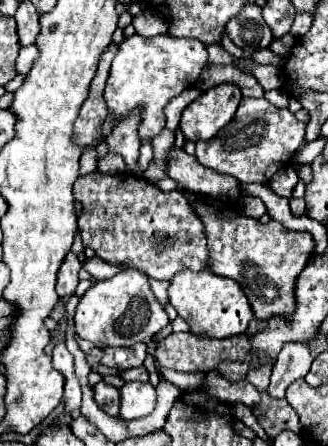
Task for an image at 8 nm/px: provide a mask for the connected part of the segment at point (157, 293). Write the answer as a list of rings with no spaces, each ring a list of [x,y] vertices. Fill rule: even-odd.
[[[149,278],[149,284],[151,284],[151,290],[153,290],[155,298],[157,298],[163,306],[167,306],[167,304],[169,304],[169,298],[167,298],[167,288],[169,288],[169,282]]]

